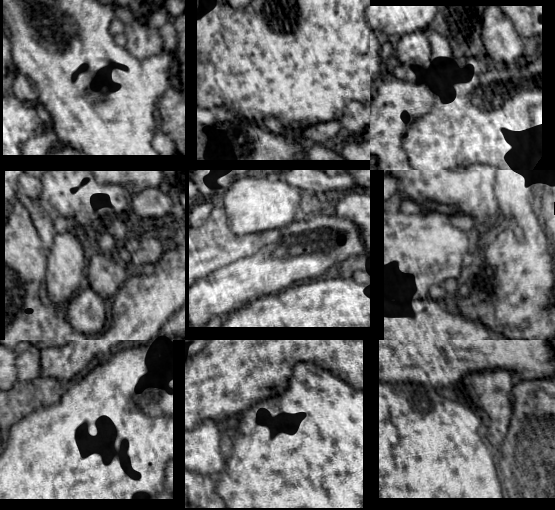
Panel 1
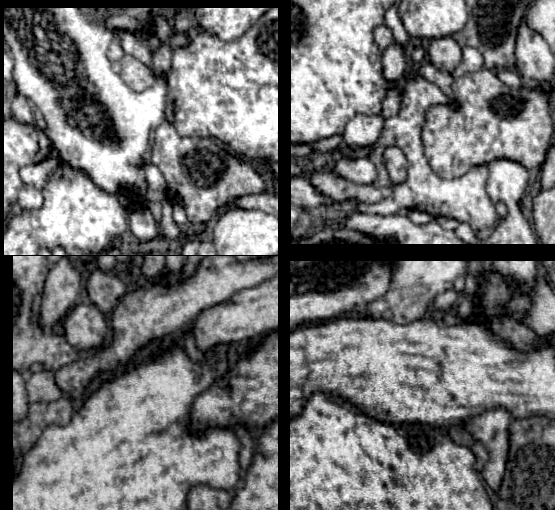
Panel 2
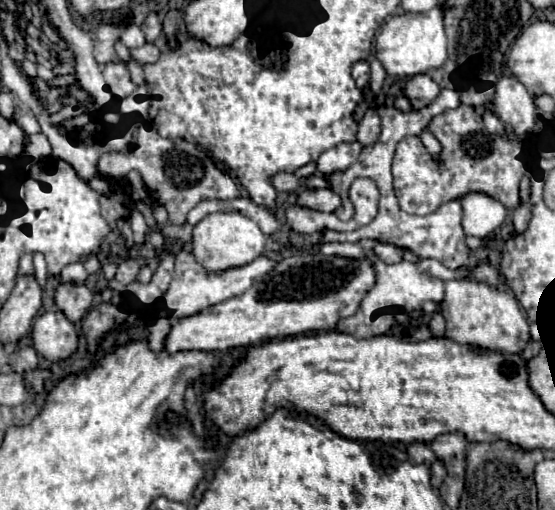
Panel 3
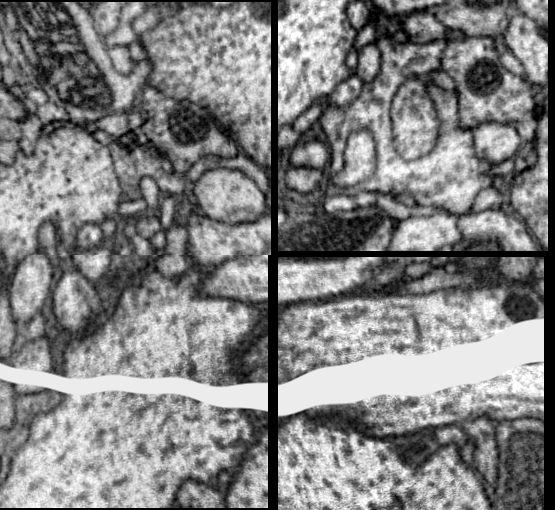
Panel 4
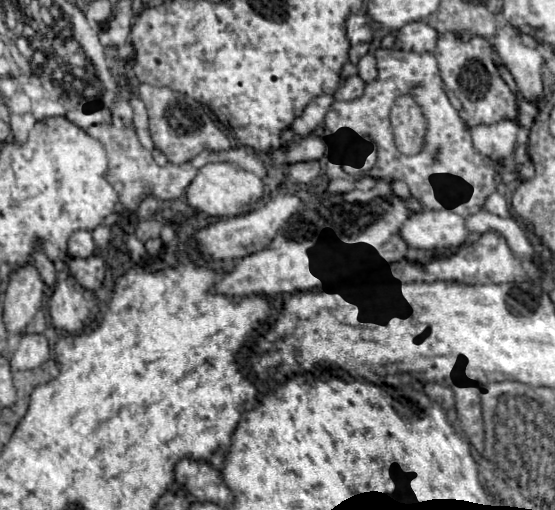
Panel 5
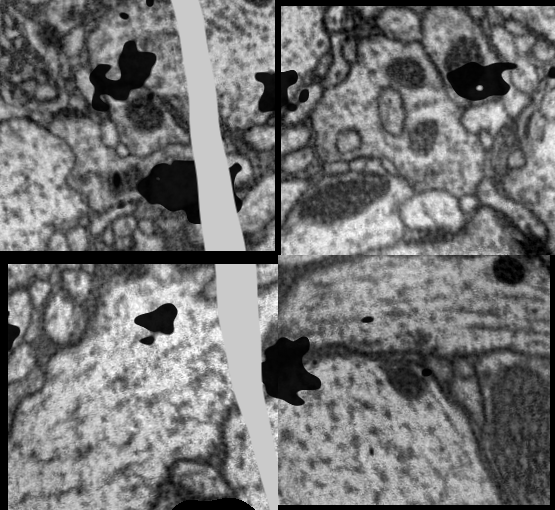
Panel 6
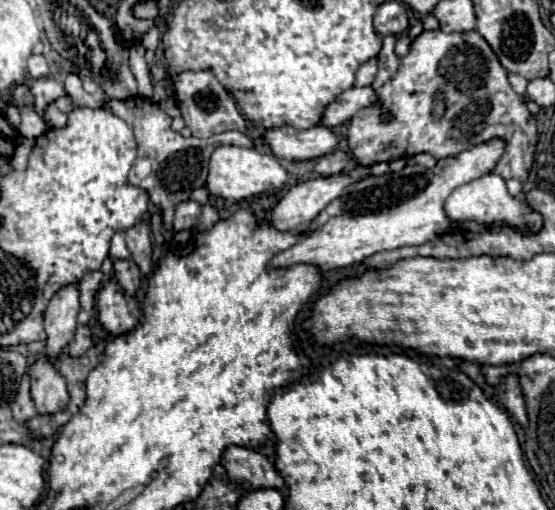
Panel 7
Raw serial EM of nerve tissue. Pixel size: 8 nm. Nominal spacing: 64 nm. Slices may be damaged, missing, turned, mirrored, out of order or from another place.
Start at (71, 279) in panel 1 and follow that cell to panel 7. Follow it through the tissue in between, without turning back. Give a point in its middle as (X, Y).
(61, 317)

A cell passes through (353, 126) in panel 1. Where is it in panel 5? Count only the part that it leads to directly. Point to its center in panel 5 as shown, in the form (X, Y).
(353, 88)

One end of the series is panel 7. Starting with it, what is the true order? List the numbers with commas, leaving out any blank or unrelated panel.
7, 6, 5, 4, 3, 2, 1

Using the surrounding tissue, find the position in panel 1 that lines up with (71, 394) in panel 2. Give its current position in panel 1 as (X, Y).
(61, 370)

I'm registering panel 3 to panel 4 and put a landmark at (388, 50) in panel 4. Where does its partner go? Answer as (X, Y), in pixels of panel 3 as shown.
(388, 115)

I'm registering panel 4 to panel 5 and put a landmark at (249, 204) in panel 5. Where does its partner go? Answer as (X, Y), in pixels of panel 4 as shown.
(247, 211)

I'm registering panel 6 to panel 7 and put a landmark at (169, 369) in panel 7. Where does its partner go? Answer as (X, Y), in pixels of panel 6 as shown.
(113, 384)

